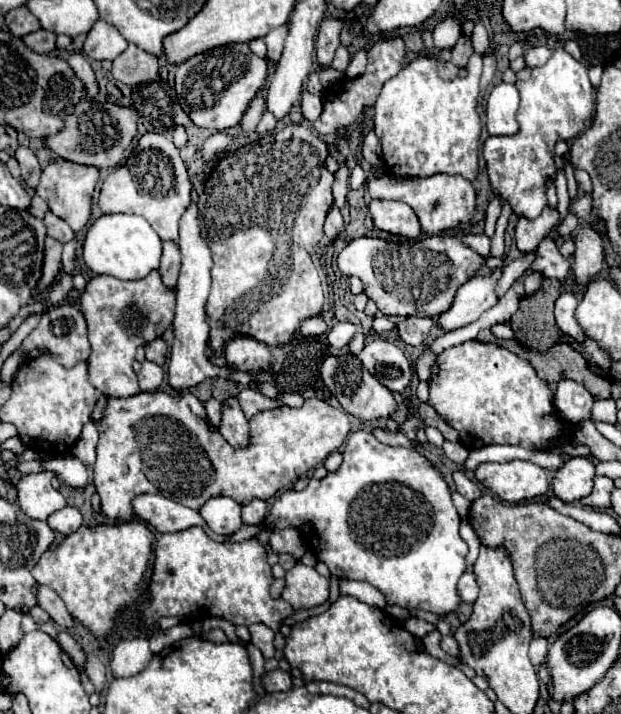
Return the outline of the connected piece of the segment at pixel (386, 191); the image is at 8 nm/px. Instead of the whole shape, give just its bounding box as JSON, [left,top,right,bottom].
[367,173,477,235]

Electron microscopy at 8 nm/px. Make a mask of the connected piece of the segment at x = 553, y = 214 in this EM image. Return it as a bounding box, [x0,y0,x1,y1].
[515,205,559,253]

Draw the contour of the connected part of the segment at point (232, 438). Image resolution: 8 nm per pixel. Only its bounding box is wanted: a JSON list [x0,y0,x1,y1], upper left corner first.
[219,397,249,447]

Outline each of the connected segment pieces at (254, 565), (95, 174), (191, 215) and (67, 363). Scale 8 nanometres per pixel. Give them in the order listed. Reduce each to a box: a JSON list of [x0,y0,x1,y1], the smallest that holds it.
[[141,527,293,631],[35,157,99,233],[169,187,217,389],[1,305,91,379]]

